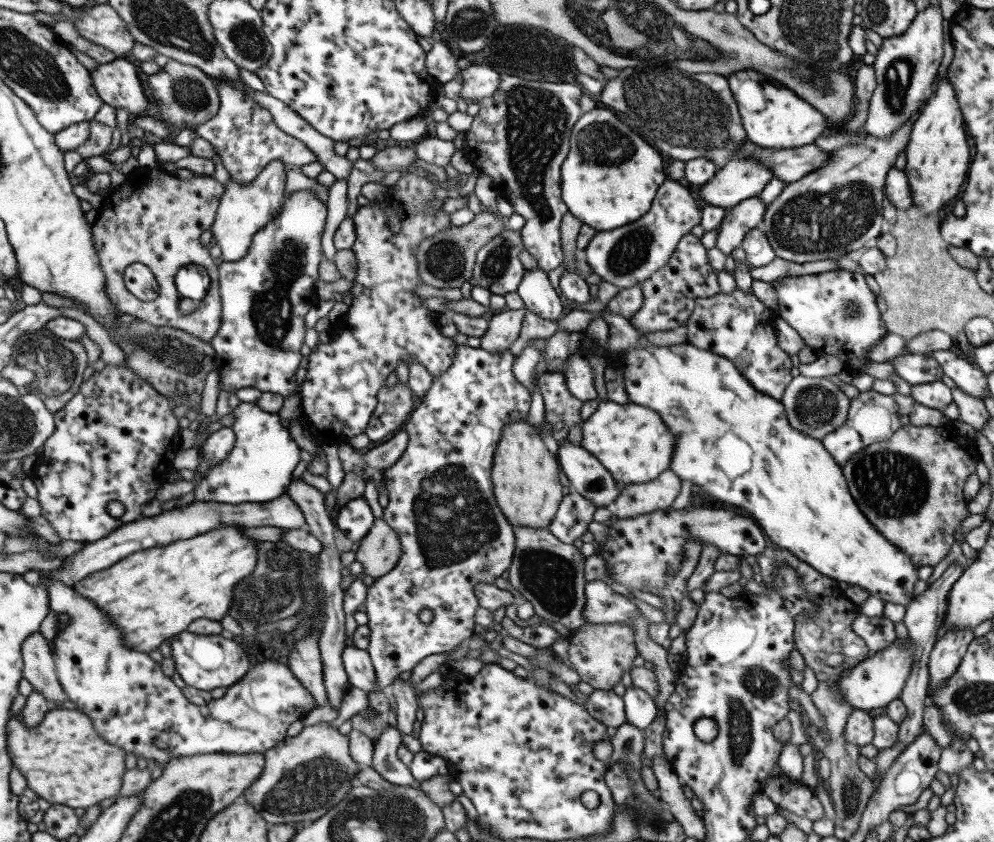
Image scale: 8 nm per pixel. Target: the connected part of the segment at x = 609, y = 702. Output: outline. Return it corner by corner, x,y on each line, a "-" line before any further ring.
594,690
589,697
584,705
586,711
605,727
612,726
617,729
621,724
627,722
623,698
617,696
614,691

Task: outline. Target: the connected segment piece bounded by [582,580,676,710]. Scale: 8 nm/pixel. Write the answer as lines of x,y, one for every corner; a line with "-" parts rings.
592,580
585,584
586,605
582,610
583,620
589,624
615,624
621,623
631,626
634,632
634,641
637,647
637,652
645,661
651,662
656,665
655,672
658,677
660,686
659,696
654,699
659,710
662,710
668,698
674,693
676,676
672,673
669,663
667,662
667,651
652,640
649,634
649,622
638,606
634,605
625,595
615,595
611,587
606,585
602,580

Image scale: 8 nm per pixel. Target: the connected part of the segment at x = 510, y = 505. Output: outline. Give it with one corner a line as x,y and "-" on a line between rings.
526,419
511,422
502,428
502,437
498,441
494,451
494,462
492,465
491,480
493,482
493,493
504,516
514,527
548,528
554,515
558,512
563,499
563,484
560,482
561,466
557,455
550,452
546,443
540,437
539,430
531,425

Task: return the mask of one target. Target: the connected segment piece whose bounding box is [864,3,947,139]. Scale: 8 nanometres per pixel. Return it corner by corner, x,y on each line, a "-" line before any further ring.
939,3
917,12
904,34
883,39
873,62
877,85
870,99
864,132
884,139
892,136
908,120
914,122
917,119
922,102
927,100
934,88
934,80
944,56
943,36
946,29
947,22

